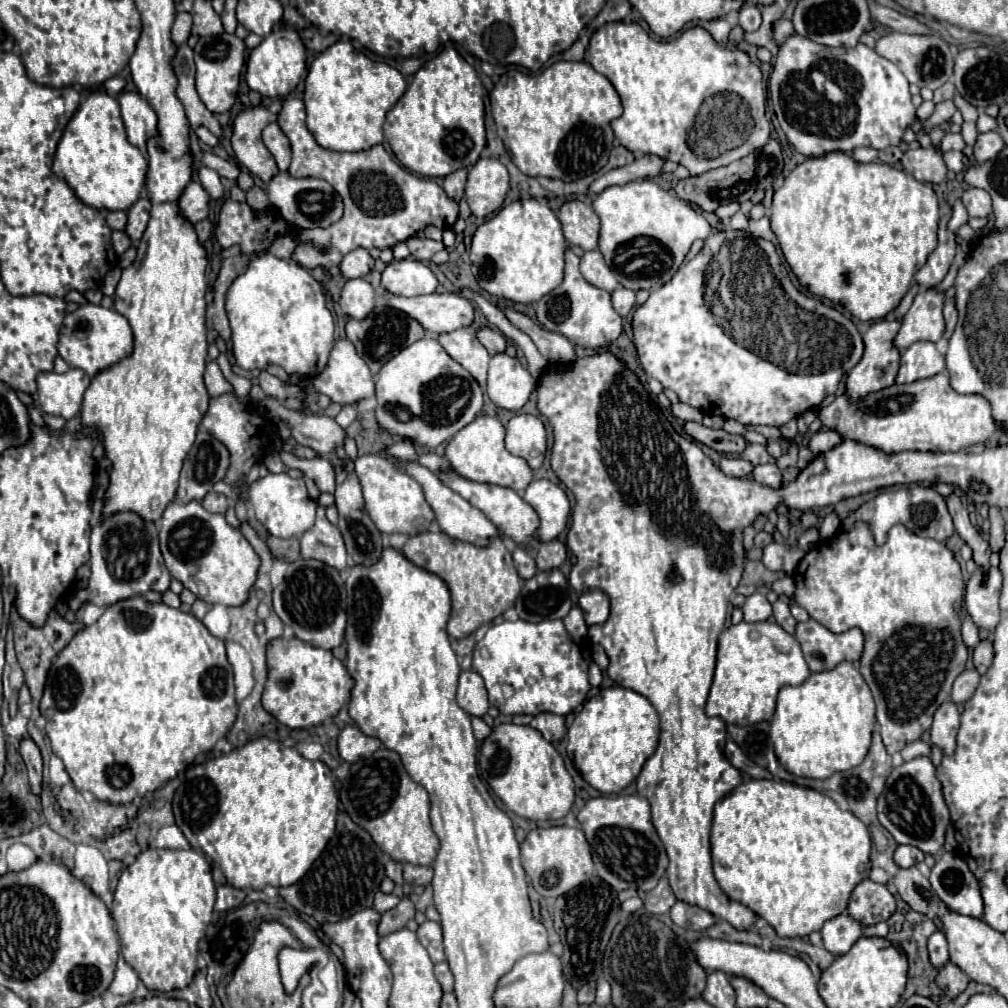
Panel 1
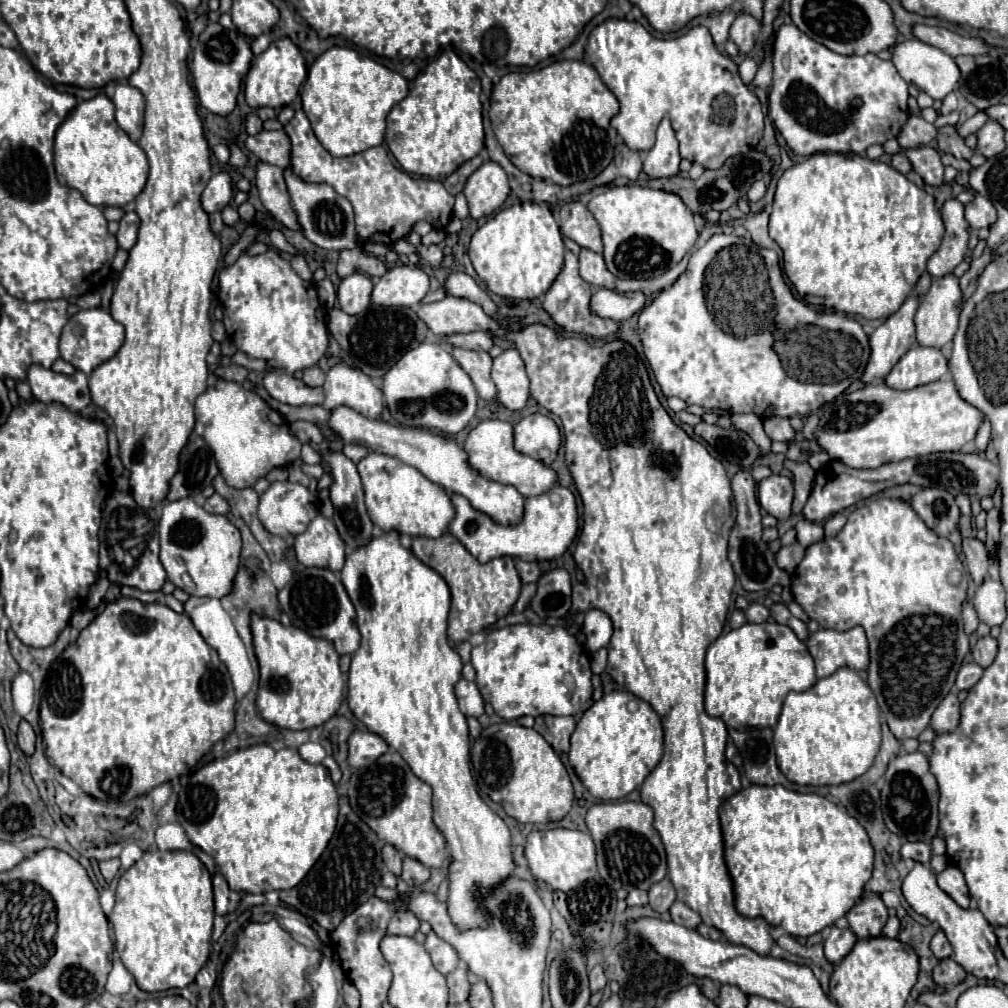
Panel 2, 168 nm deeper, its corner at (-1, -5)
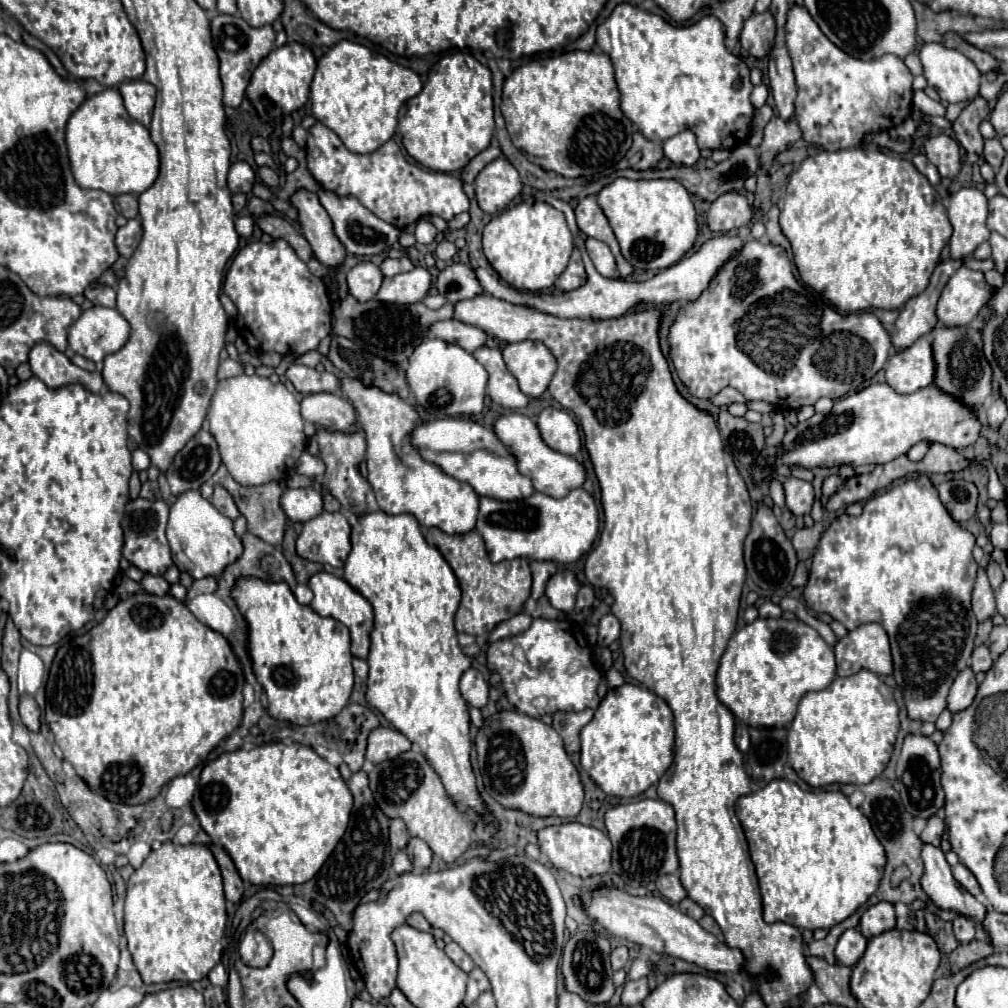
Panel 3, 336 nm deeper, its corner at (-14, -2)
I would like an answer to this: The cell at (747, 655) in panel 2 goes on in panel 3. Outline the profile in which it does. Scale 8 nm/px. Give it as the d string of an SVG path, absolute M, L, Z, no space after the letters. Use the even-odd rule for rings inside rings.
M755 619L729 639L717 669L717 697L749 727L787 727L799 699L835 679L833 649L799 619Z

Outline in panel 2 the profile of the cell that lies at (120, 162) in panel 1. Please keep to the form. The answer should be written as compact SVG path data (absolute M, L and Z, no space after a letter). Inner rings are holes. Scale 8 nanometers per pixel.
M104 94L80 102L58 126L54 138L54 164L58 182L80 190L94 206L124 206L132 202L142 192L148 178L144 150L116 124L114 104Z

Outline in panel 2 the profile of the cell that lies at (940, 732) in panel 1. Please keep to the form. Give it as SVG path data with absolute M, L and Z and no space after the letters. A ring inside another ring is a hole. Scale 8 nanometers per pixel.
M948 692L932 714L934 732L952 732L960 724L960 700L956 692Z

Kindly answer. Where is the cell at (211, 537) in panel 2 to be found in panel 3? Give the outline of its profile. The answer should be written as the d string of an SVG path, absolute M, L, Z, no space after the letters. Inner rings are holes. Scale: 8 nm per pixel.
M187 491L171 505L167 539L173 553L173 563L179 571L188 572L193 579L219 577L223 569L243 555L243 543L235 535L233 521L221 515L199 491Z

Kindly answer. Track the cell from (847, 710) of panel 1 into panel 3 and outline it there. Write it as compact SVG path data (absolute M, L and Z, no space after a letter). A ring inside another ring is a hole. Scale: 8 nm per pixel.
M871 671L835 677L823 691L807 693L789 725L789 765L811 787L831 783L863 785L883 773L899 731L897 705L887 685Z

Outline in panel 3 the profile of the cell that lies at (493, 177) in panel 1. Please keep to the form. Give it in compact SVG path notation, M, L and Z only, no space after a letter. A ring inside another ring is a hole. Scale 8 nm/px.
M499 157L475 179L477 203L485 213L499 213L521 193L521 187L517 169L505 157Z

